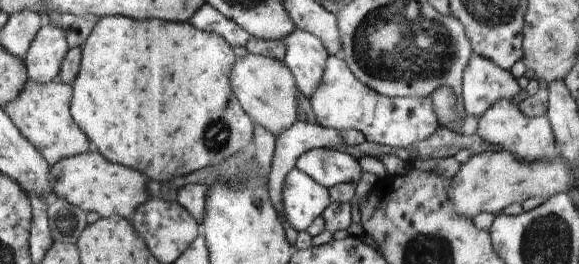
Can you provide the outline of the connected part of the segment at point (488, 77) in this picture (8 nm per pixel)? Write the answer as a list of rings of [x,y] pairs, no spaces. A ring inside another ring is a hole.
[[[472,53],[464,70],[461,95],[467,115],[479,119],[493,103],[499,99],[514,99],[521,90],[510,70],[501,69],[491,59]]]

